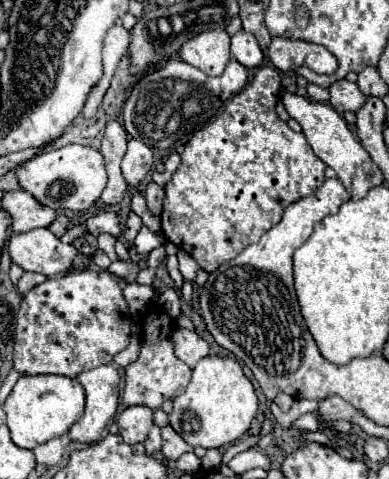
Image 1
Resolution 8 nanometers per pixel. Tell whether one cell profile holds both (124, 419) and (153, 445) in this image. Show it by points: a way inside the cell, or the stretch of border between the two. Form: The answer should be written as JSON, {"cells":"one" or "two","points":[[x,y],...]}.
{"cells":"two","points":[[143,443],[144,440],[146,440],[146,438],[148,437],[148,434],[150,433],[150,430],[152,429],[152,426],[154,424]]}

